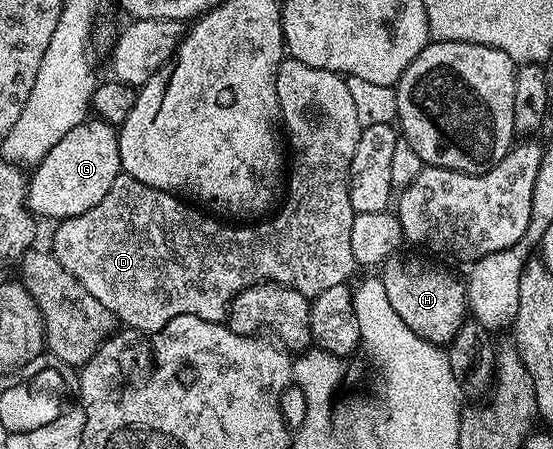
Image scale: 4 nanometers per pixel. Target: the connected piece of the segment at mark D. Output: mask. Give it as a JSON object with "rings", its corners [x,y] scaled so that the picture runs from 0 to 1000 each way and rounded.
{"rings":[[[515,129],[501,147],[501,216],[505,218],[505,236],[512,261],[512,285],[519,296],[519,321],[521,327],[523,321],[530,327],[530,347],[526,339],[515,434],[506,457],[506,463],[510,463],[508,468],[503,465],[503,472],[490,486],[495,486],[490,494],[476,490],[467,499],[423,499],[425,503],[414,503],[410,499],[416,497],[401,494],[398,488],[344,459],[329,439],[315,430],[275,419],[244,396],[221,388],[208,396],[208,405],[201,405],[201,423],[193,423],[193,434],[186,439],[186,450],[179,450],[179,459],[165,459],[165,468],[157,468],[136,486],[112,490],[98,506],[103,510],[96,517],[96,546],[92,546],[96,572],[114,592],[114,601],[128,601],[128,610],[136,610],[136,619],[143,628],[150,628],[150,637],[157,637],[157,648],[172,655],[172,664],[179,664],[179,673],[186,673],[186,682],[193,682],[193,690],[201,690],[228,733],[264,744],[286,739],[295,726],[302,726],[302,717],[309,717],[309,708],[331,699],[345,699],[387,717],[405,715],[421,666],[441,641],[468,630],[526,637],[528,644],[541,646],[544,655],[564,668],[586,646],[626,630],[637,606],[644,604],[646,590],[640,584],[640,566],[635,563],[633,539],[635,497],[640,494],[644,472],[633,450],[631,365],[638,356],[638,336],[646,323],[649,294],[642,283],[640,267],[644,254],[642,229],[629,200],[626,171],[608,160],[595,160],[591,154],[564,151],[528,129]]]}

